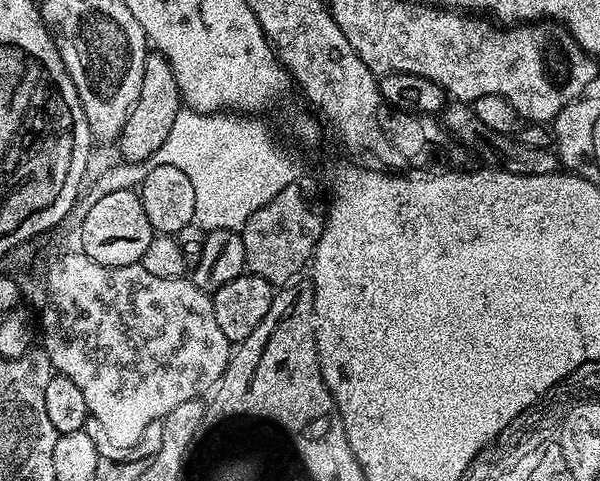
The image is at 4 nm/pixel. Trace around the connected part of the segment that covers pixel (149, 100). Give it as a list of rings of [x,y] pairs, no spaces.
[[[149,52],[146,59],[146,71],[142,71],[142,91],[138,95],[138,103],[134,103],[134,111],[130,111],[130,119],[122,127],[118,138],[120,153],[125,162],[143,162],[166,143],[166,135],[170,135],[170,127],[174,127],[174,119],[180,114],[182,98],[170,63],[161,53]]]

